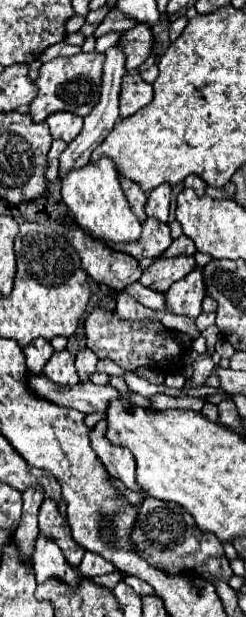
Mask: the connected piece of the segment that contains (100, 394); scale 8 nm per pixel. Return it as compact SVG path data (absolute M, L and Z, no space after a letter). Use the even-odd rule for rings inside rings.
M33 375L29 379L29 385L37 395L41 395L41 397L57 403L57 405L73 407L81 413L95 413L95 411L105 413L109 399L119 397L119 391L113 389L111 385L99 387L91 381L83 381L83 383L77 383L71 387L69 385L63 387L63 385L53 383L45 375Z

